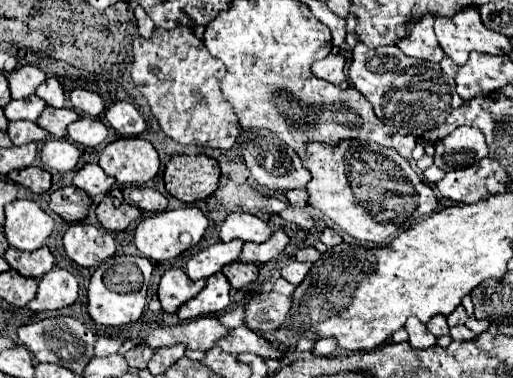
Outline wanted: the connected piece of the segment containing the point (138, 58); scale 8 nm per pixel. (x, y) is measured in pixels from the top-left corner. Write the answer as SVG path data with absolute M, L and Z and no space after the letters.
M156 28L156 36L138 36L132 44L132 80L148 100L164 134L180 144L230 150L240 142L236 116L220 92L224 72L226 66L204 48L192 28Z

